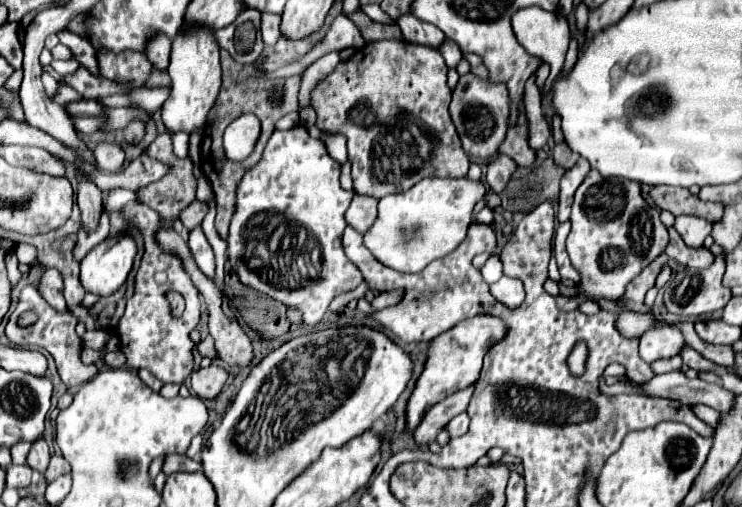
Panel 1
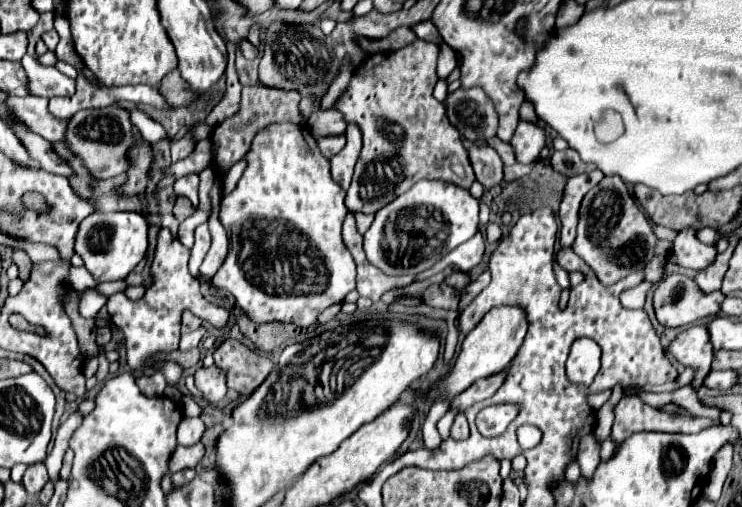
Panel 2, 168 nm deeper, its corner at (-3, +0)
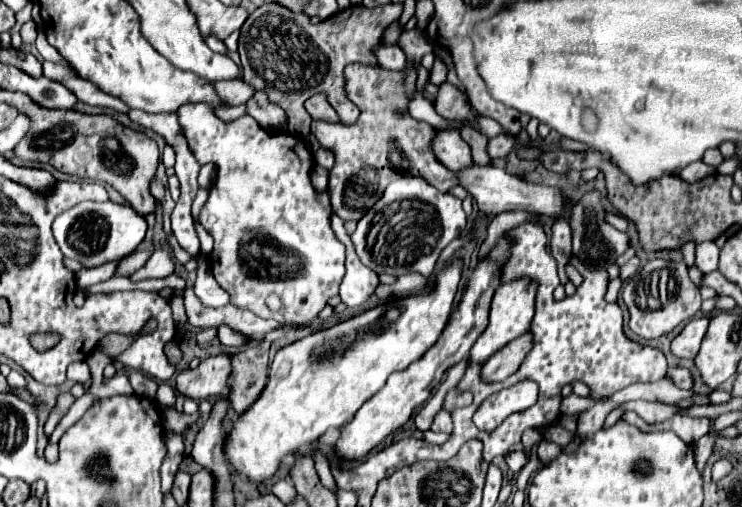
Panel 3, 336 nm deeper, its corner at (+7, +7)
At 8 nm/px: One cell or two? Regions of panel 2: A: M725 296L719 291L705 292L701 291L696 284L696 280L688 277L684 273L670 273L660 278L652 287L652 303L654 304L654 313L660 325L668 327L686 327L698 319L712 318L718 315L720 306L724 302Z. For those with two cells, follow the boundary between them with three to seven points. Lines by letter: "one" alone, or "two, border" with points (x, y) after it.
A: one

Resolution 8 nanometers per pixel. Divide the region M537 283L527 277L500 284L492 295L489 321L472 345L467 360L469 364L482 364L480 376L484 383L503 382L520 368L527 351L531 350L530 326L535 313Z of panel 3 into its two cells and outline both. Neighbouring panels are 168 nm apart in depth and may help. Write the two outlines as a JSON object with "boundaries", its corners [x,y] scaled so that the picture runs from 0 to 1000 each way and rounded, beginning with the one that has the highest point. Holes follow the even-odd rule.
{"boundaries":[[[[710,546],[698,548],[687,558],[674,560],[663,582],[659,633],[655,647],[636,680],[629,710],[632,718],[652,718],[671,690],[714,651],[721,617],[721,576],[724,558]]],[[[712,653],[660,702],[650,718],[647,742],[652,755],[678,753],[691,734],[695,734],[706,712],[710,692],[716,690],[716,680],[716,655]]]]}

